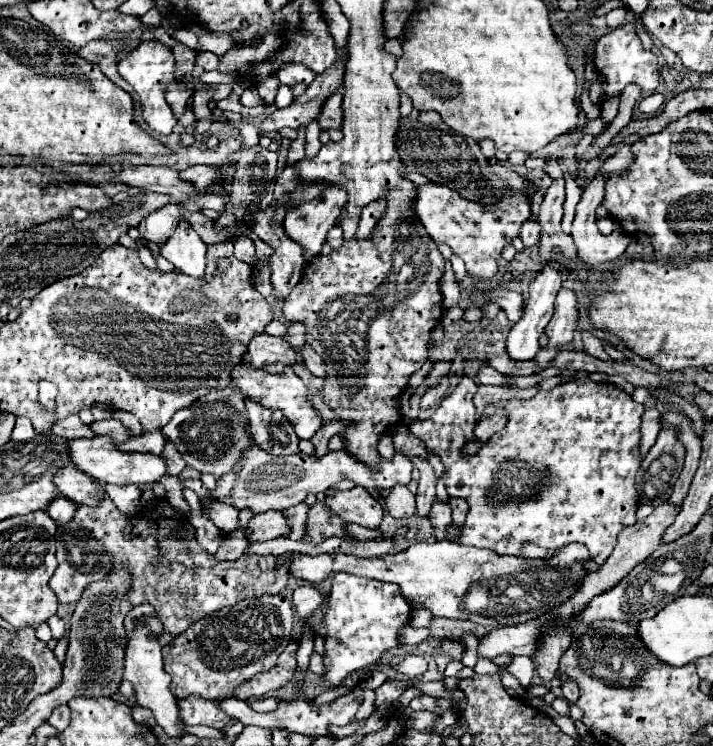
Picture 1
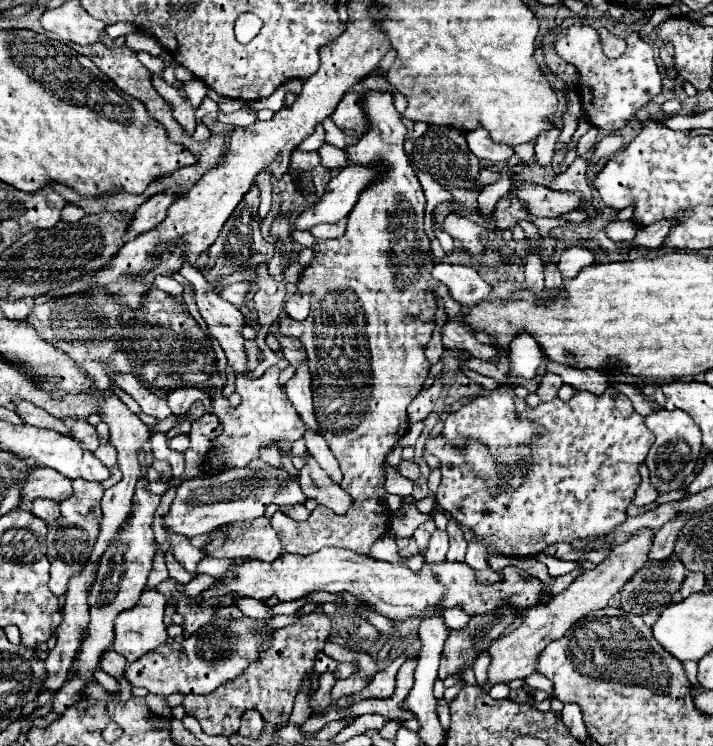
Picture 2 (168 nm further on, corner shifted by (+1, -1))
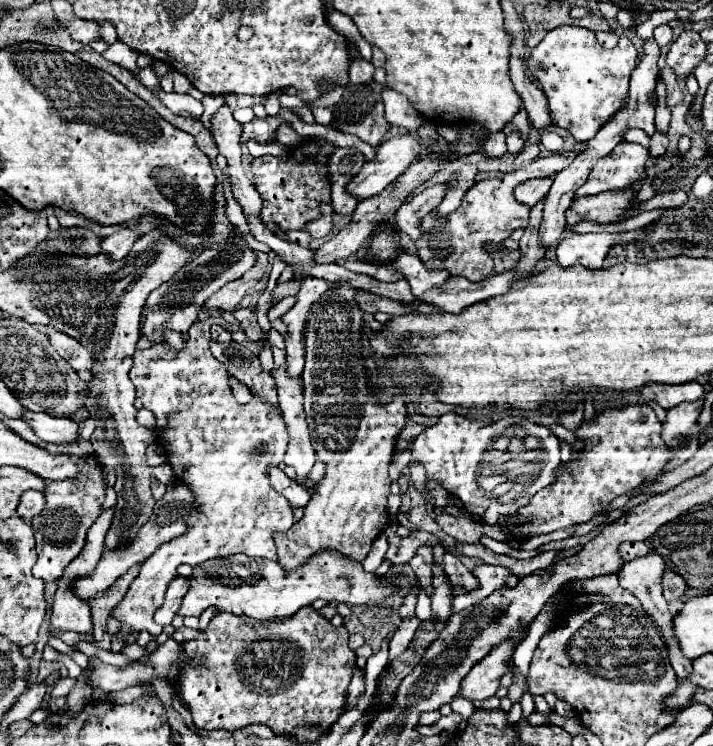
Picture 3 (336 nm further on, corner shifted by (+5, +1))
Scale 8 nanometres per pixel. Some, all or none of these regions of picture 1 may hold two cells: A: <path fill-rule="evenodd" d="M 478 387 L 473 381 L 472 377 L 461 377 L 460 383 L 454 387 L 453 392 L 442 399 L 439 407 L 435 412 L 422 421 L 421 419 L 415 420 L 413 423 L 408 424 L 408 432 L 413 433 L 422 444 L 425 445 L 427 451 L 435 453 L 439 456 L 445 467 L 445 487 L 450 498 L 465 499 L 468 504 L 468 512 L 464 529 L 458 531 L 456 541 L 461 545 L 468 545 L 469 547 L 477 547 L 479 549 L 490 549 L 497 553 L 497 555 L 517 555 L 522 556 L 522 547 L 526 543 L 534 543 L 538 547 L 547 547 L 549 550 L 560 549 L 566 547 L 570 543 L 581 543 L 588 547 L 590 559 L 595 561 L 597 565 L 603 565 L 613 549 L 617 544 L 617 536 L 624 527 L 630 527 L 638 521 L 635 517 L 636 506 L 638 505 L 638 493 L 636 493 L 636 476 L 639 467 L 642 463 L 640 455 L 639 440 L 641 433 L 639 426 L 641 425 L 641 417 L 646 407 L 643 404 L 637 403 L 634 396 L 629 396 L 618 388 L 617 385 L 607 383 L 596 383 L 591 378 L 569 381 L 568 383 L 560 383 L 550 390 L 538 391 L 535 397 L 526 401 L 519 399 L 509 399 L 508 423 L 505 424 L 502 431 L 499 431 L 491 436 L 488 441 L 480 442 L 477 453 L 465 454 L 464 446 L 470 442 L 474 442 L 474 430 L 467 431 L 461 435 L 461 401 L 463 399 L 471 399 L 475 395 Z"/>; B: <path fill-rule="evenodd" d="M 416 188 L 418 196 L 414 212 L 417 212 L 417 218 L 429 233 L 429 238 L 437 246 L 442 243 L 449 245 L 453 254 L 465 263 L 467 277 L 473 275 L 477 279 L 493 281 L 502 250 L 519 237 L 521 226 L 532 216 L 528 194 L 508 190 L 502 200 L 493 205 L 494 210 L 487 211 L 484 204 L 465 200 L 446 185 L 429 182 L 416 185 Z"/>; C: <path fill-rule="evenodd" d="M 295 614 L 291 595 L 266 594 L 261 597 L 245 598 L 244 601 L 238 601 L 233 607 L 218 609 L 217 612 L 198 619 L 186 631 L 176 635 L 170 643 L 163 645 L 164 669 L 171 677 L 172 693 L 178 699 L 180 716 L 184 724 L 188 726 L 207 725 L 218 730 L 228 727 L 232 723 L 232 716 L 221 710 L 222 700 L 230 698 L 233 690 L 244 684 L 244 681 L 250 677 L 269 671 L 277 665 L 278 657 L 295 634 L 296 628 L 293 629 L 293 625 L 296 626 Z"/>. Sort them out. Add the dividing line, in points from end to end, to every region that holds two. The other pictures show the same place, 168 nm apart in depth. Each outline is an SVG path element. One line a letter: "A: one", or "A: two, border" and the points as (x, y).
A: one
B: one
C: two, border (178, 700), (188, 694), (198, 694), (205, 699), (221, 700)

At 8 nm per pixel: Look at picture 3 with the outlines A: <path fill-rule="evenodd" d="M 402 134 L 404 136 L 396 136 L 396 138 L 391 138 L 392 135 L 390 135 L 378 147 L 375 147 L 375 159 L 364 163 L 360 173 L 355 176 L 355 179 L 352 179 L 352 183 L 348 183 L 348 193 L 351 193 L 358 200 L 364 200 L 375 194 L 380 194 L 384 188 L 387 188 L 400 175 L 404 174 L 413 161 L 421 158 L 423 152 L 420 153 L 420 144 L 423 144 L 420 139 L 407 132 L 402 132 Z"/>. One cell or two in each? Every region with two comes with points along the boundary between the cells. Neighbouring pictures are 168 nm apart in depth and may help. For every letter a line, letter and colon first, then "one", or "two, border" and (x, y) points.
A: one

